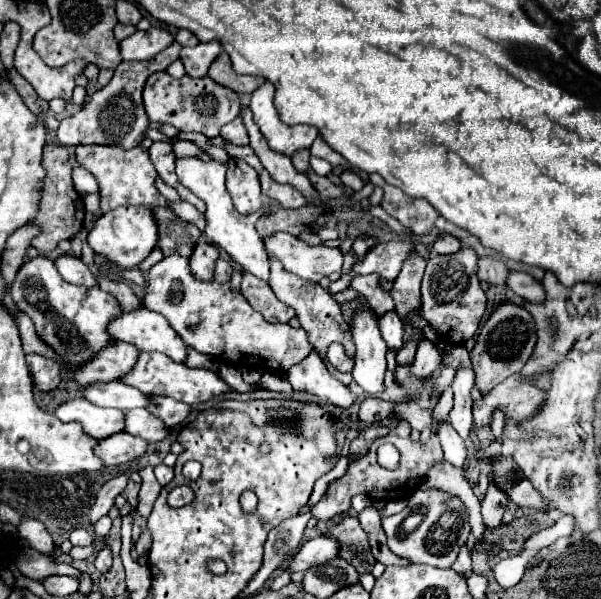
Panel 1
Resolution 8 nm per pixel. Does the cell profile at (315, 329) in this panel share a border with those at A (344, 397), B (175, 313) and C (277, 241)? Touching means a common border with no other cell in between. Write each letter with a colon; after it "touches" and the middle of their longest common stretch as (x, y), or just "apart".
A: touches (319, 355)
B: touches (307, 337)
C: touches (292, 272)

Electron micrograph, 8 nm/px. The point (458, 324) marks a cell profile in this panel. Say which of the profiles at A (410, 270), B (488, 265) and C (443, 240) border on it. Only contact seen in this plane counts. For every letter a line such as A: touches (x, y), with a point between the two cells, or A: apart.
A: touches (420, 287)
B: touches (476, 273)
C: touches (448, 253)

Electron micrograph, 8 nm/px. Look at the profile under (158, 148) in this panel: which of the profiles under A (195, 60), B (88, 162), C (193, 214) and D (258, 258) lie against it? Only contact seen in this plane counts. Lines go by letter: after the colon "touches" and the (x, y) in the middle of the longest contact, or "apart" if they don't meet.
A: apart
B: touches (152, 162)
C: touches (193, 205)
D: touches (188, 188)

